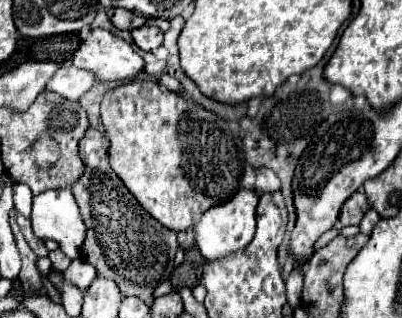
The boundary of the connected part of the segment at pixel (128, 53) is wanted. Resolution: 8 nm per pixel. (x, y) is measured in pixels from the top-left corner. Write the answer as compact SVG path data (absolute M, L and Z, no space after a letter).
M94 28L84 38L72 56L72 64L92 70L100 82L104 80L130 80L144 70L144 60L134 48L108 30Z

